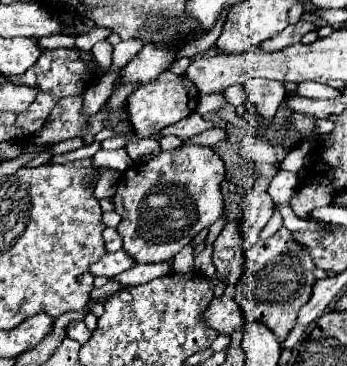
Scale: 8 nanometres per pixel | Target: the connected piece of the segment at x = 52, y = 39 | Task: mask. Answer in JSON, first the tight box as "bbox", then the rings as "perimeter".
{"bbox":[37,34,75,48],"perimeter":[[[51,34],[49,38],[39,38],[37,44],[41,44],[41,48],[73,48],[75,38],[73,36],[63,36],[63,34]]]}

